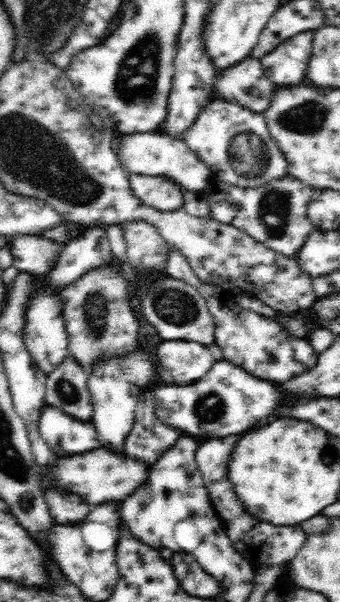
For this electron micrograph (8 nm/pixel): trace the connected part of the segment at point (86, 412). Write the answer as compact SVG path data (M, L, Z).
M69 356L48 374L45 400L76 419L91 421L93 407L88 392L88 367Z

